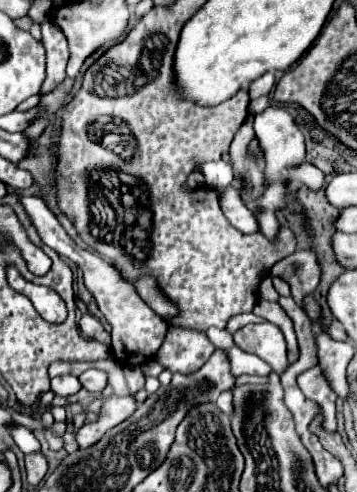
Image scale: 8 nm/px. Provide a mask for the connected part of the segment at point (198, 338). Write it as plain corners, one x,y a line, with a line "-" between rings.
168,323
168,335
154,357
170,371
192,373
208,361
214,349
216,347
208,341
206,333
174,327

